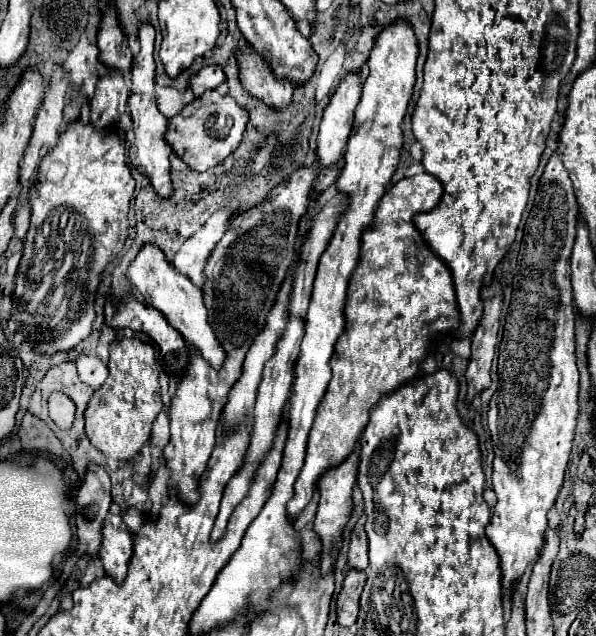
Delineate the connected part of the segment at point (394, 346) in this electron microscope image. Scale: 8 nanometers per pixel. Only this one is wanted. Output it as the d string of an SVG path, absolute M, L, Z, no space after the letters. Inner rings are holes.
M427 172L411 176L411 178L403 178L381 198L379 208L375 210L373 224L361 236L361 260L349 280L349 288L347 288L347 306L345 306L347 324L345 324L343 336L337 340L335 354L331 358L333 378L327 386L327 392L325 392L325 396L319 404L317 416L315 416L313 428L309 432L305 466L295 482L295 496L289 502L289 516L291 518L297 518L301 514L301 510L307 506L321 474L329 466L339 464L347 454L351 454L363 428L369 422L369 410L375 406L379 396L383 392L391 392L397 386L413 380L419 374L425 356L437 344L437 338L443 338L445 334L451 334L453 330L457 330L461 326L461 314L459 314L459 306L457 306L457 294L455 294L451 270L427 246L427 242L423 240L421 232L415 228L415 222L413 222L413 218L417 214L433 210L439 204L441 196L443 196L443 184L439 184L439 180ZM411 244L415 244L419 248L421 264L417 270L409 270L409 264L407 264L407 250Z

